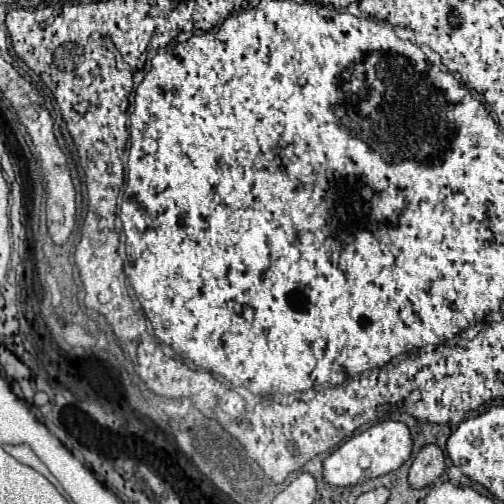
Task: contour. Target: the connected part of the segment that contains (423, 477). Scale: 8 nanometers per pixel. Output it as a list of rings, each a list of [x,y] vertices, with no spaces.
[[[425,445],[413,459],[409,469],[409,485],[413,489],[423,489],[435,483],[445,471],[443,451],[437,445]]]

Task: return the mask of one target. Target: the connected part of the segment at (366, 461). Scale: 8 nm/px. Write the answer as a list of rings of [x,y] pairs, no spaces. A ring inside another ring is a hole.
[[[383,421],[369,427],[367,431],[359,435],[353,435],[339,449],[335,449],[323,461],[323,481],[331,487],[351,487],[351,485],[357,485],[367,479],[375,479],[399,469],[409,459],[409,455],[411,455],[409,429],[397,421]]]

